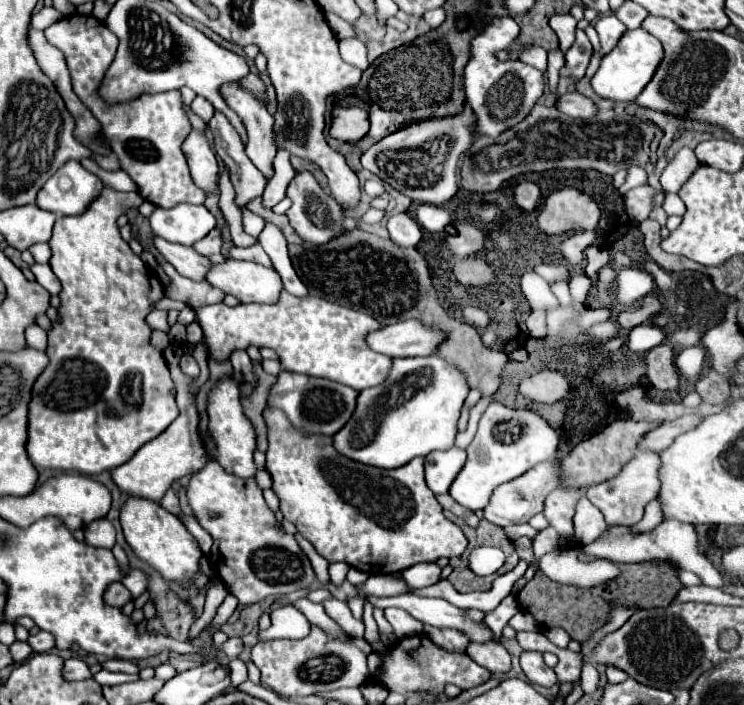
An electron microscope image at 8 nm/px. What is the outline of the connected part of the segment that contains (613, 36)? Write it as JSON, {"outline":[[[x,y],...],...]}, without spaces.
{"outline":[[[602,15],[598,19],[598,23],[594,25],[598,35],[600,35],[600,45],[602,45],[602,55],[608,51],[608,49],[614,49],[614,45],[618,43],[618,39],[624,35],[626,31],[626,25],[616,17],[616,15]]]}

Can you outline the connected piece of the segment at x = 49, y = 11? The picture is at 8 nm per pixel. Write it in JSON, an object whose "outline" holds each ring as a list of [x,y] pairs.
{"outline":[[[44,6],[42,10],[34,14],[31,19],[31,25],[37,29],[44,31],[47,27],[62,19],[62,15],[54,7]]]}

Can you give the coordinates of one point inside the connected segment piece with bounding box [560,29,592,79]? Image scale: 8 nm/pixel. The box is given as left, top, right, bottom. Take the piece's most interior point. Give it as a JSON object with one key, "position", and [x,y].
{"position":[577,59]}

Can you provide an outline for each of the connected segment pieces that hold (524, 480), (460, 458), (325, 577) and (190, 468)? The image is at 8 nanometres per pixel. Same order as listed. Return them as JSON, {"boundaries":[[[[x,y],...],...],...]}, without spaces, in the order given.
{"boundaries":[[[[552,461],[538,463],[532,469],[528,469],[526,473],[522,473],[520,477],[516,477],[514,481],[502,483],[502,485],[498,485],[498,489],[494,489],[490,503],[482,509],[484,519],[488,519],[490,523],[500,525],[500,527],[506,527],[510,523],[526,523],[530,517],[534,517],[536,513],[542,511],[546,495],[552,493],[558,485],[560,485],[558,463],[552,463]]],[[[452,447],[450,451],[434,451],[424,457],[426,483],[434,493],[446,493],[466,461],[466,451]]],[[[296,533],[294,539],[296,539],[296,543],[300,545],[300,549],[306,553],[306,557],[310,559],[310,563],[312,563],[316,575],[318,575],[318,581],[320,581],[322,585],[330,583],[330,575],[328,575],[328,565],[330,565],[330,563],[328,563],[324,557],[320,557],[320,555],[316,553],[316,549],[312,547],[312,543],[308,543],[300,533]]],[[[168,345],[164,349],[164,357],[172,367],[172,379],[176,381],[176,403],[180,409],[180,415],[170,423],[170,427],[166,431],[162,431],[156,439],[148,441],[128,463],[124,463],[122,467],[112,469],[112,479],[116,483],[116,487],[128,495],[128,497],[142,497],[154,503],[160,503],[162,497],[166,495],[166,491],[170,489],[170,485],[184,475],[192,475],[196,471],[200,471],[206,465],[206,449],[198,437],[198,413],[196,413],[196,405],[194,405],[194,397],[188,391],[188,385],[192,379],[184,377],[178,369],[178,361],[180,361],[180,349],[176,345]]]]}

